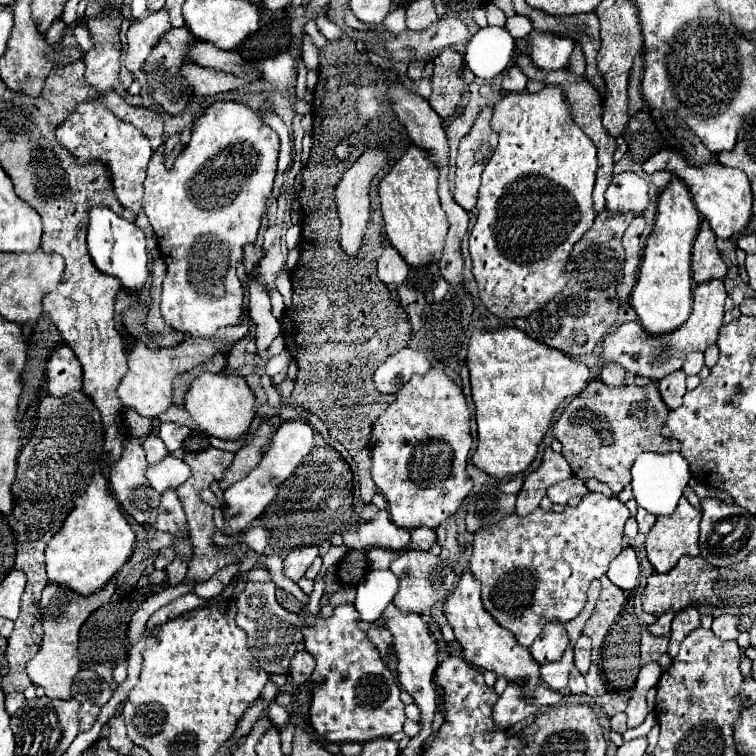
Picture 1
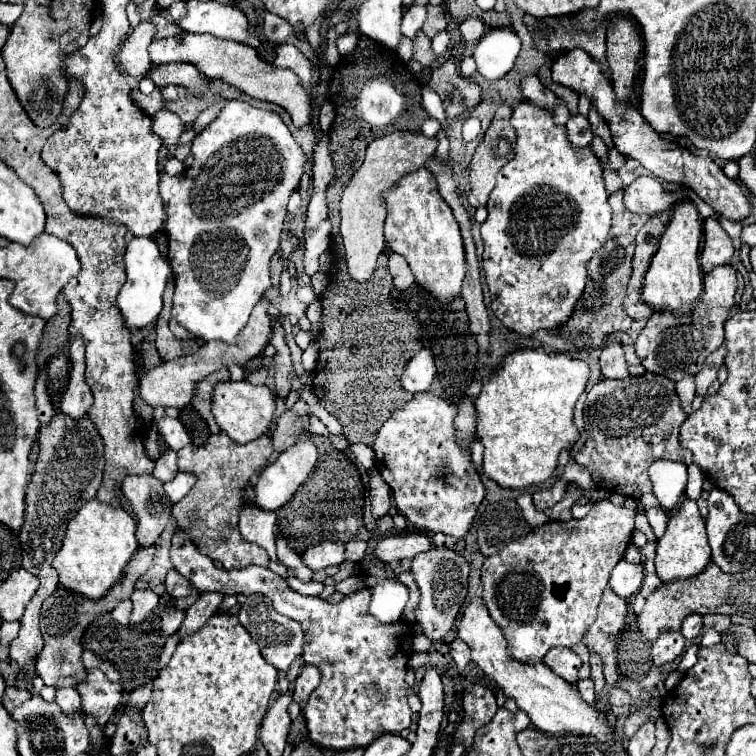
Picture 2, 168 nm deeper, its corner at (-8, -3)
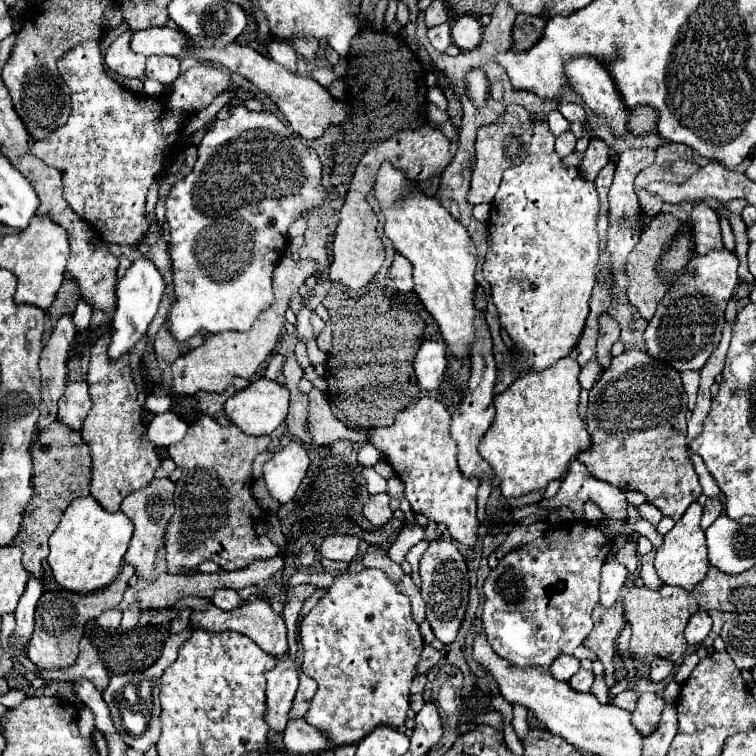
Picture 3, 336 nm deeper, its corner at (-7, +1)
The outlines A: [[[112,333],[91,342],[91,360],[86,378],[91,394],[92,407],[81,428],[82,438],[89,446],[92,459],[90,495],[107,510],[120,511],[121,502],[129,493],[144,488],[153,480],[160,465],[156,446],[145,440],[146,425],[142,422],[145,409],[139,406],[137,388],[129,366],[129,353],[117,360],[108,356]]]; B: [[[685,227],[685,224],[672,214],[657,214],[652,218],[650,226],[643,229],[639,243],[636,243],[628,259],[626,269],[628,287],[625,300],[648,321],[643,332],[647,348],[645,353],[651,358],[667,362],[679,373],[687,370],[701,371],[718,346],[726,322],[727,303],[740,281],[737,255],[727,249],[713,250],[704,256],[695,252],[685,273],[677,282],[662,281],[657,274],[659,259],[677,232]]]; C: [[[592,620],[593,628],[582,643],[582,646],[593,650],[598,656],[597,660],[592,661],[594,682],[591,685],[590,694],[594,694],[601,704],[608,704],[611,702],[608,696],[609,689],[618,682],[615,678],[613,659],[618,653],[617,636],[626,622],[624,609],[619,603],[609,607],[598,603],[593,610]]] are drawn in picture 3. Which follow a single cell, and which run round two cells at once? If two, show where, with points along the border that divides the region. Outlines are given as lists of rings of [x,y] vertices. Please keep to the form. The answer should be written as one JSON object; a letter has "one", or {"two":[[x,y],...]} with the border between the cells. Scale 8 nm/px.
{"A":"one","B":{"two":[[670,283],[657,302],[655,311],[648,321]]},"C":{"two":[[598,658],[603,667],[604,681],[609,687]]}}

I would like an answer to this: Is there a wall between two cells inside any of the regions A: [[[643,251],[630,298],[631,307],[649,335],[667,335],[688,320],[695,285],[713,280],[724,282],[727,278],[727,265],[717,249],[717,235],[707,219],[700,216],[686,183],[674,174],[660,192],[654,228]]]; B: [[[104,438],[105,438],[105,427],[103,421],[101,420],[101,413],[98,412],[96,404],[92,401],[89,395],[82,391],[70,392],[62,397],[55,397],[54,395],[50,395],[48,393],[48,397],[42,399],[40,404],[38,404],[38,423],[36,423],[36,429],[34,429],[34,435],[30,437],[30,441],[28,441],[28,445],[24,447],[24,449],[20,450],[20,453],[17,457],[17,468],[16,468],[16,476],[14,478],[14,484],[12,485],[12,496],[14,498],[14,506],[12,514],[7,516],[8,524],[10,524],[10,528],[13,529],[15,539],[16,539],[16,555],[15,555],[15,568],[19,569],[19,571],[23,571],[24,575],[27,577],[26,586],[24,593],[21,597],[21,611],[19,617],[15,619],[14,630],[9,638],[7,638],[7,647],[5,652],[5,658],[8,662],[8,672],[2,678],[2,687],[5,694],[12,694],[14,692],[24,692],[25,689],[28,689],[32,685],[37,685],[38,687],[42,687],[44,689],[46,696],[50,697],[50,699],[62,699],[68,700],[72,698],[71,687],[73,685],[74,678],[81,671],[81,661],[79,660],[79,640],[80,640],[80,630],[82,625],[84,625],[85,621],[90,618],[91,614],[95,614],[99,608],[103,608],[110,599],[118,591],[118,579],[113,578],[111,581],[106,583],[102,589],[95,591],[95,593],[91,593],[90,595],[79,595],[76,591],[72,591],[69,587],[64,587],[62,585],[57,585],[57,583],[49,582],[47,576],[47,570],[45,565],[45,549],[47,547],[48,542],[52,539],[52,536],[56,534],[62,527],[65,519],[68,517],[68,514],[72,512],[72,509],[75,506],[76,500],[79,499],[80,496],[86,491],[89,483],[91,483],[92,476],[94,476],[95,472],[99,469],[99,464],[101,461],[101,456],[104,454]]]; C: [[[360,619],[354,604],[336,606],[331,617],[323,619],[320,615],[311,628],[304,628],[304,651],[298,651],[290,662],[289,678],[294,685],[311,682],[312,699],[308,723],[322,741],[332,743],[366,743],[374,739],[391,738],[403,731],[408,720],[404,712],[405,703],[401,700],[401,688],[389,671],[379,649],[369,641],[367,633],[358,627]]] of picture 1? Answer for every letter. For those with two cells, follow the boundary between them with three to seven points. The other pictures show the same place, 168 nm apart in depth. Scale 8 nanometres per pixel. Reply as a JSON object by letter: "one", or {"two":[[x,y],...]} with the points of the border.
{"A":{"two":[[702,218],[693,240],[690,254],[690,272],[692,281],[695,284]]},"B":{"two":[[48,581],[41,590],[38,604],[42,638],[38,650],[24,668],[32,682]]},"C":{"two":[[304,650],[314,659],[310,680]]}}

